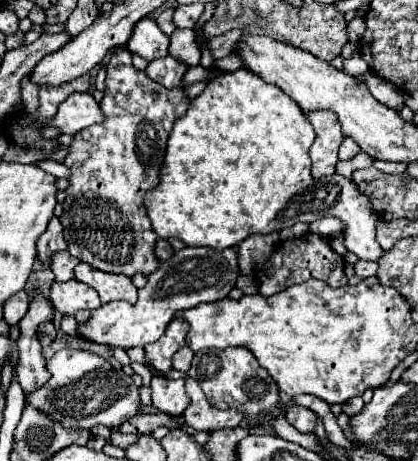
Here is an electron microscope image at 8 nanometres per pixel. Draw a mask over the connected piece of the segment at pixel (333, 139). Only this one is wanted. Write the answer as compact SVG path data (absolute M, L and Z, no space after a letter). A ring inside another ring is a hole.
M311 111L307 113L309 123L315 129L315 143L311 145L311 161L313 161L313 169L311 175L315 179L319 177L327 177L335 173L335 165L337 165L337 151L339 145L343 141L343 133L341 133L341 125L335 117L335 113L331 111Z

